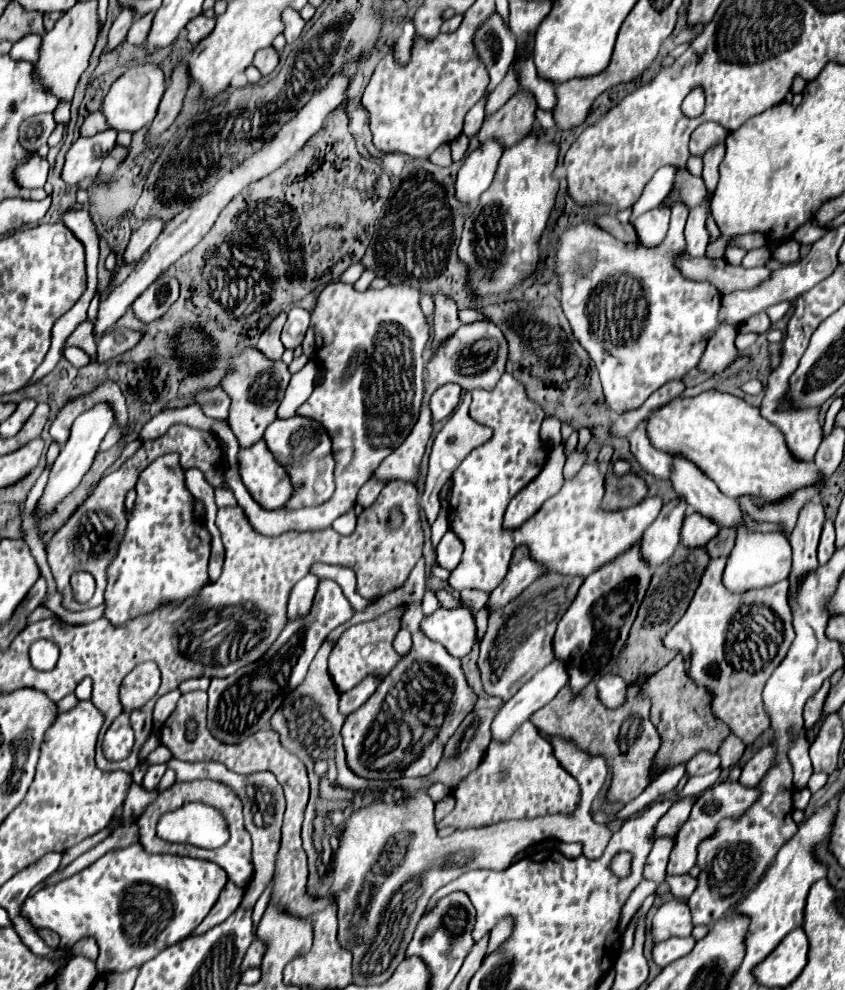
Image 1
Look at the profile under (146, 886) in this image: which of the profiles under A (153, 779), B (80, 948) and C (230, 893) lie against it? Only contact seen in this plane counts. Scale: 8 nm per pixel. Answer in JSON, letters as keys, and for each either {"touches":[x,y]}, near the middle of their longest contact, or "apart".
{"A":"apart","B":{"touches":[95,942]},"C":{"touches":[210,910]}}

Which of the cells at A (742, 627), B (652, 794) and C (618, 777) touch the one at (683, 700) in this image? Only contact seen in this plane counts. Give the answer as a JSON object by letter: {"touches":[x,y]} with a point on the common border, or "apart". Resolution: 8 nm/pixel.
{"A":{"touches":[708,693]},"B":{"touches":[671,766]},"C":{"touches":[651,721]}}

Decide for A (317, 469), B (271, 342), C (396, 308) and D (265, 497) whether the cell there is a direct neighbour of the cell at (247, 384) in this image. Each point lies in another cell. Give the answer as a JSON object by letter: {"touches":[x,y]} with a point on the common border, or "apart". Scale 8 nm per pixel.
{"A":{"touches":[266,428]},"B":{"touches":[266,355]},"C":{"touches":[233,433]},"D":{"touches":[252,444]}}

